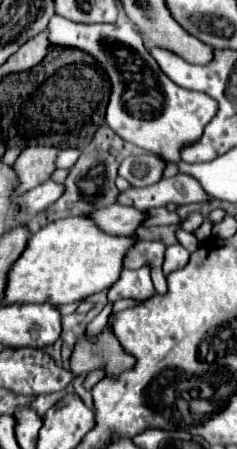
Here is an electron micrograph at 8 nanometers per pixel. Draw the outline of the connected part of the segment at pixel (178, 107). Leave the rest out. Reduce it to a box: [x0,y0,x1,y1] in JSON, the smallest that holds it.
[45,16,219,162]

